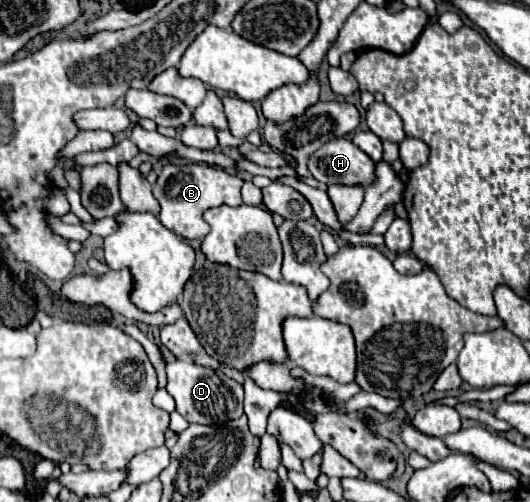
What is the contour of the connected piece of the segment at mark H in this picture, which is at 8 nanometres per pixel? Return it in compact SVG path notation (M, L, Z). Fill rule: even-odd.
M332 139L324 143L310 159L312 177L326 185L372 185L376 181L376 163L350 139Z

